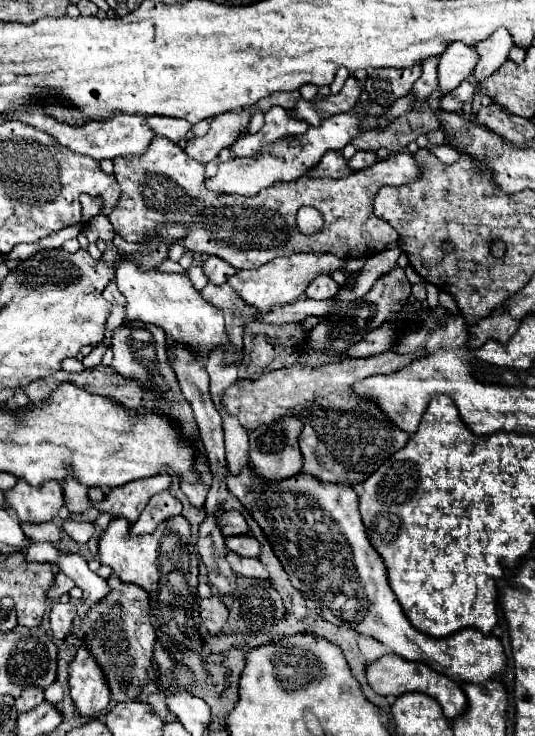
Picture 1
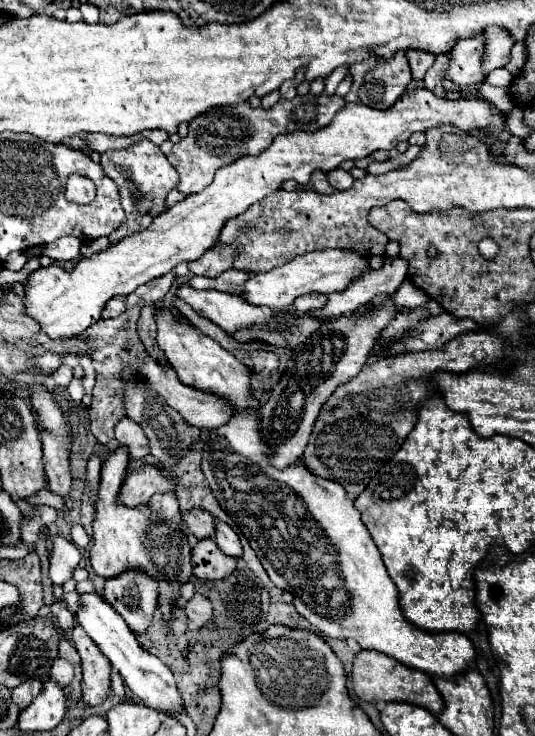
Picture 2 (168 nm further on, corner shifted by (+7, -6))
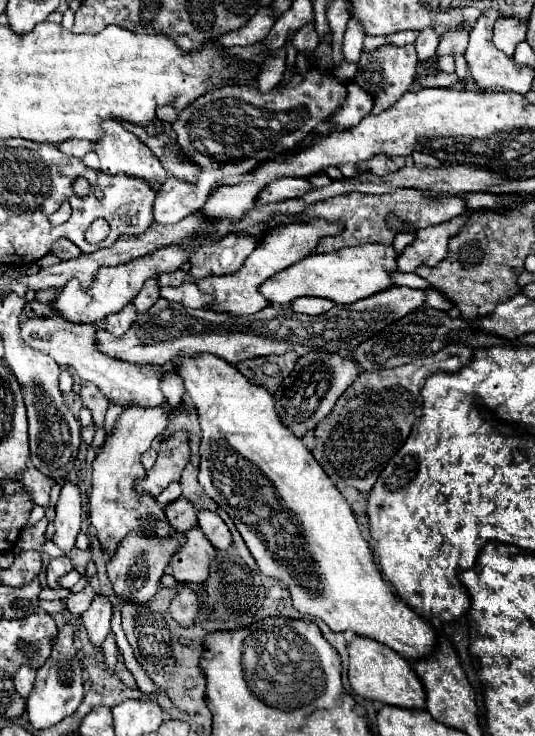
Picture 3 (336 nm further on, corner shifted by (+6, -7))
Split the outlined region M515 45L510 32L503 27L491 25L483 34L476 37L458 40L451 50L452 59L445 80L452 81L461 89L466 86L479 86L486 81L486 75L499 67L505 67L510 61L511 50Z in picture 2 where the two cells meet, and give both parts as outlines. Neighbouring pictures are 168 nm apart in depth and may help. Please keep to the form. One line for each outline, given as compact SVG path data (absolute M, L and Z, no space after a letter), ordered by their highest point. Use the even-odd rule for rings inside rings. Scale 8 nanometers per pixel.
M496 25L487 27L483 36L487 43L483 54L483 71L488 74L499 67L505 67L510 61L511 50L515 42L508 30Z
M483 34L458 40L451 50L452 59L445 80L452 81L460 89L484 83L487 77L483 71L485 46L487 43Z

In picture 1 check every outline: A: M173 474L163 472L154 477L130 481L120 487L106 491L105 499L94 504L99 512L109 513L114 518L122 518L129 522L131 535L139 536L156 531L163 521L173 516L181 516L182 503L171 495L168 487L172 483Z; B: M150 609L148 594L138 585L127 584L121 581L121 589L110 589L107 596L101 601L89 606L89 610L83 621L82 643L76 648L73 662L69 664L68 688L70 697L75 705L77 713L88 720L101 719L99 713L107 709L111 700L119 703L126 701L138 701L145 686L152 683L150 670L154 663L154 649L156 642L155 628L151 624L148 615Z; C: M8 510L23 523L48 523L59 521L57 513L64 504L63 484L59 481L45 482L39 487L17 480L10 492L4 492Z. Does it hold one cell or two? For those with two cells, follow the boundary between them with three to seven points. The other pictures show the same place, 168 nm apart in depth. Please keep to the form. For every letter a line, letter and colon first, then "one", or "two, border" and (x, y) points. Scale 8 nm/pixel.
A: two, border (167, 490), (156, 493), (146, 503), (136, 521), (130, 526)
B: two, border (82, 643), (98, 665), (106, 681), (111, 699)
C: one

